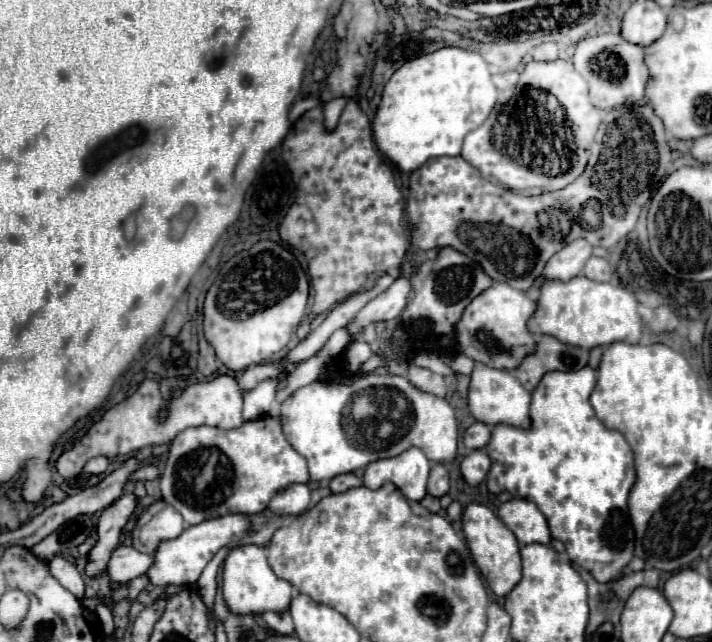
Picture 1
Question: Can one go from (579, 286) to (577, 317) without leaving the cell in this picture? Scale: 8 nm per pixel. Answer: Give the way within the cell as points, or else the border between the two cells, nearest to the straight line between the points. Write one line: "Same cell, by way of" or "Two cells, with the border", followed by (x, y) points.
Same cell, by way of (578, 302)

